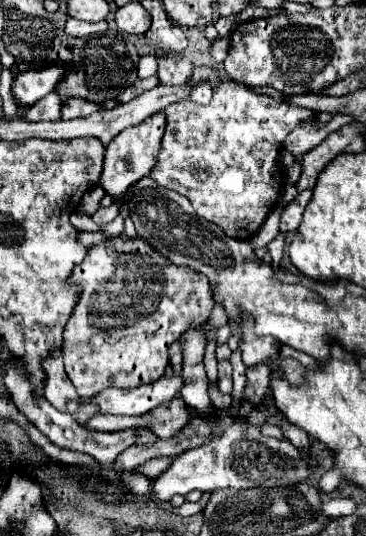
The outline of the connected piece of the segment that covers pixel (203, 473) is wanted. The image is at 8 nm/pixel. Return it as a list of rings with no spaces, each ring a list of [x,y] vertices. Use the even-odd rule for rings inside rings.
[[[231,422],[221,428],[221,432],[209,444],[195,450],[187,450],[173,458],[167,472],[163,472],[155,484],[153,494],[161,502],[169,502],[175,494],[187,496],[191,490],[213,492],[219,488],[275,488],[307,480],[309,460],[301,460],[297,448],[289,440],[277,440],[259,434],[257,426]]]

